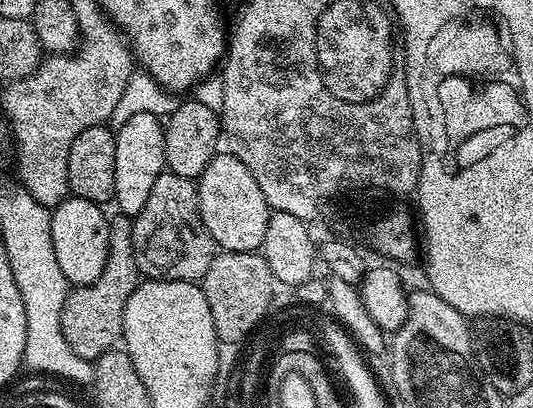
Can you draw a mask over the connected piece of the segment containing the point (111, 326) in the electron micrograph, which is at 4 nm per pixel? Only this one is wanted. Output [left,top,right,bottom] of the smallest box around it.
[61,220,141,360]

